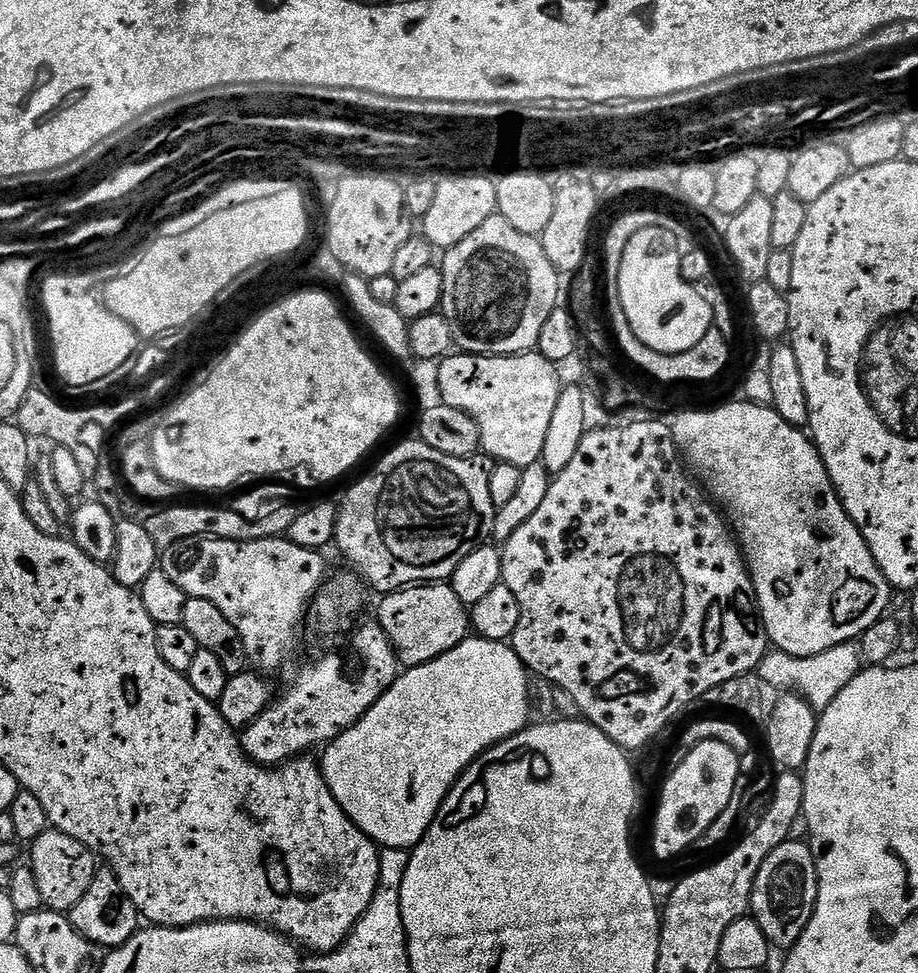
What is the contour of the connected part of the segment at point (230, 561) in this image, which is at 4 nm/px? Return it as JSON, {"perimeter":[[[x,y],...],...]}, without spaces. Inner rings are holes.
{"perimeter":[[[271,536],[265,540],[183,540],[174,546],[163,549],[159,567],[176,583],[184,595],[194,598],[206,598],[206,602],[214,602],[226,618],[230,618],[234,630],[242,634],[246,642],[248,663],[253,669],[269,674],[284,664],[284,659],[296,648],[296,631],[300,623],[305,623],[306,613],[315,601],[316,593],[325,583],[324,560],[320,552],[306,550],[302,546],[294,546],[286,538]]]}

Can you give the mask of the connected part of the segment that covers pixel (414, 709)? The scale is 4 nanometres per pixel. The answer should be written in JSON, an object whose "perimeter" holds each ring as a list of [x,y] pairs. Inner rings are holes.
{"perimeter":[[[469,638],[462,641],[454,650],[426,662],[422,666],[414,666],[407,670],[401,671],[396,681],[366,710],[366,714],[354,726],[339,732],[333,740],[328,741],[323,749],[324,757],[319,757],[318,763],[320,769],[324,771],[326,786],[330,786],[330,794],[342,806],[342,810],[350,819],[354,821],[359,828],[367,834],[381,849],[385,848],[402,848],[411,850],[415,848],[416,843],[424,837],[426,830],[430,830],[430,822],[438,814],[446,794],[456,784],[456,779],[472,765],[486,749],[492,748],[495,744],[501,744],[506,738],[518,734],[522,729],[528,727],[530,723],[530,673],[525,668],[523,662],[518,658],[516,651],[512,649],[511,643],[502,640],[481,640],[479,638]]]}

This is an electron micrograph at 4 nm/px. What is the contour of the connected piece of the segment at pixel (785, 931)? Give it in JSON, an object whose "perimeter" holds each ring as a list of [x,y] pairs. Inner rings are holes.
{"perimeter":[[[788,840],[782,846],[778,846],[778,850],[774,850],[770,854],[770,858],[766,858],[766,862],[762,862],[762,870],[758,870],[758,878],[754,882],[750,916],[751,919],[758,922],[762,934],[766,934],[769,945],[773,949],[781,948],[781,950],[787,950],[798,942],[802,930],[806,930],[817,898],[816,857],[813,856],[811,847],[807,843],[798,840]]]}

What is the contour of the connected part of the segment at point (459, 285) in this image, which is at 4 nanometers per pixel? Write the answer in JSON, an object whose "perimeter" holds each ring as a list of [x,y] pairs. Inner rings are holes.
{"perimeter":[[[499,214],[489,218],[486,222],[482,222],[482,226],[478,226],[478,230],[474,230],[474,234],[470,234],[470,238],[462,238],[462,242],[458,242],[458,246],[447,249],[443,253],[444,264],[439,265],[440,273],[444,279],[444,293],[442,294],[442,302],[440,308],[442,314],[452,324],[452,343],[461,353],[471,354],[474,356],[517,356],[519,352],[530,352],[536,348],[538,338],[542,334],[542,326],[546,322],[546,318],[550,318],[550,314],[558,307],[562,300],[562,288],[560,292],[561,273],[550,262],[550,258],[546,258],[546,250],[542,250],[539,239],[530,234],[522,234],[522,230],[514,230],[514,226],[510,226],[510,222],[506,222],[506,218]]]}

